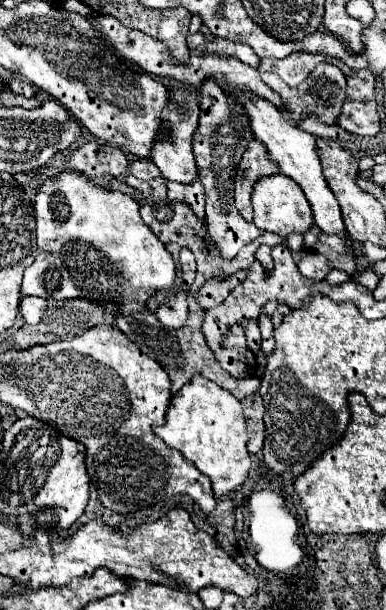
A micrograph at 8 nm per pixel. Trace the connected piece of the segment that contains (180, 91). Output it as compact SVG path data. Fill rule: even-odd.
M158 78L166 90L168 90L168 102L164 106L162 114L162 132L158 140L152 146L152 162L160 168L162 178L172 182L190 184L196 180L196 162L192 154L192 138L198 128L198 116L200 116L200 90L188 82L180 82L174 78Z

